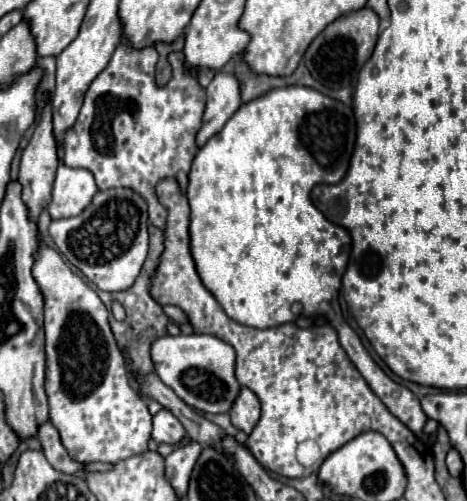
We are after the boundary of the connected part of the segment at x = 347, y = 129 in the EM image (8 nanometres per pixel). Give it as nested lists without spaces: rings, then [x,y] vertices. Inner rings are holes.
[[[276,87],[252,101],[242,103],[240,109],[228,119],[224,129],[210,137],[192,159],[186,187],[186,197],[190,203],[190,253],[204,287],[224,307],[226,315],[242,325],[268,329],[290,323],[300,315],[328,317],[328,321],[338,331],[348,359],[362,373],[370,389],[416,437],[428,443],[430,437],[422,431],[428,417],[420,407],[420,399],[410,389],[394,383],[374,363],[354,329],[342,319],[338,289],[346,271],[352,239],[348,231],[328,223],[328,219],[324,219],[324,215],[320,215],[320,211],[310,201],[310,189],[316,183],[342,181],[354,151],[354,137],[356,125],[352,107],[310,87]]]

